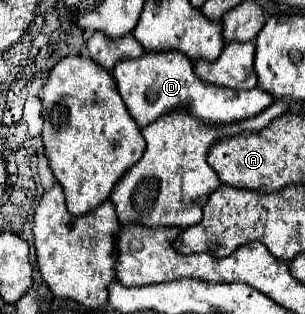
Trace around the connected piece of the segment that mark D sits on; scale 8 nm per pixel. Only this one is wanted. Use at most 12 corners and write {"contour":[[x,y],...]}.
{"contour":[[179,52],[113,70],[139,128],[175,110],[209,126],[263,112],[259,88],[203,86]]}

